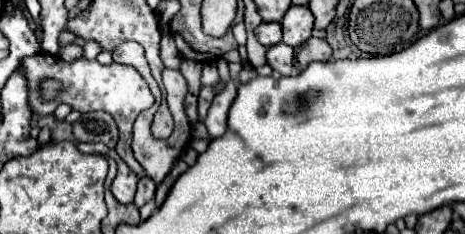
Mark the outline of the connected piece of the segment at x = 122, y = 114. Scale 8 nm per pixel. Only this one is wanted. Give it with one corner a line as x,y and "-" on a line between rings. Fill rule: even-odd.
37,53
31,57
23,57
19,63
21,71
25,73
27,79
27,89
29,89
29,107
31,113
39,115
39,117
47,117
51,115
61,103
67,103
73,111
81,109
103,109
105,113
109,113
117,127
119,127
119,143
115,147
115,151
119,153
119,157
127,163
127,167
131,171
135,171
139,177
143,175
141,165
135,161
133,151
131,151
131,127
135,117
143,111
149,109
153,105
153,95
149,91
147,81
139,75
139,71
135,67
129,65
121,65
121,63
111,63
111,65
101,65
99,61
89,61
89,59
77,59
73,63
67,63
63,59
59,59
57,55
49,55
49,53
-
45,77
53,77
53,79
61,79
63,83
63,93
45,103
39,97
39,87
37,87
37,79
45,79

